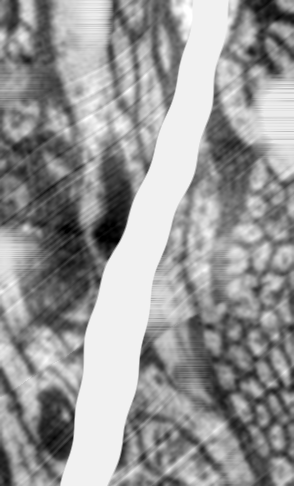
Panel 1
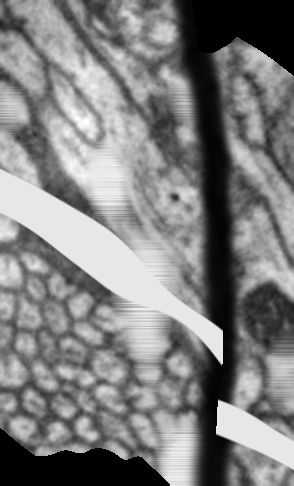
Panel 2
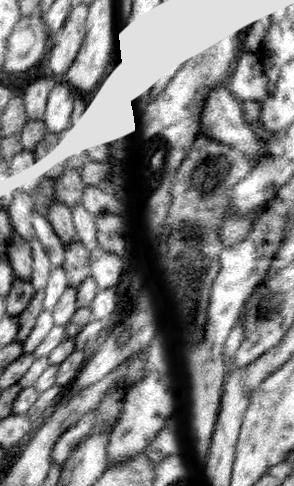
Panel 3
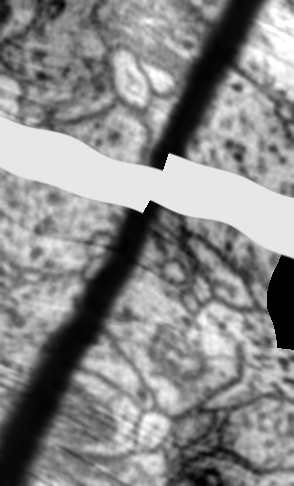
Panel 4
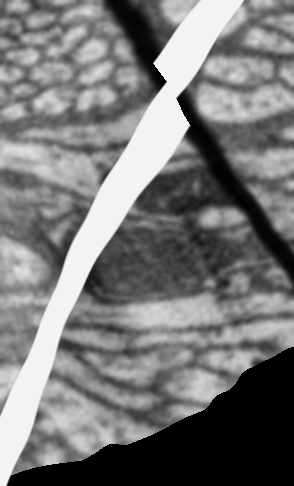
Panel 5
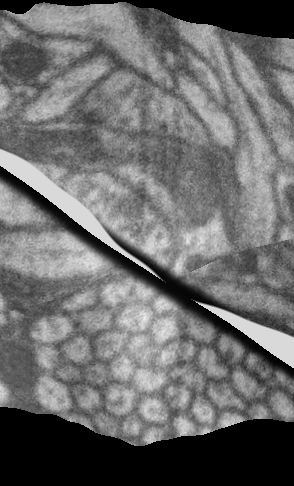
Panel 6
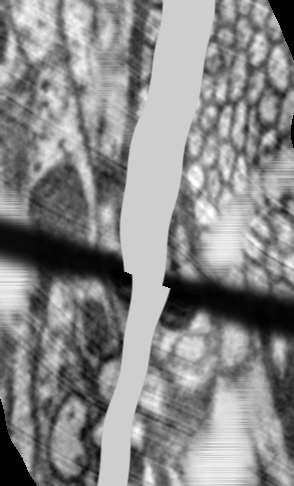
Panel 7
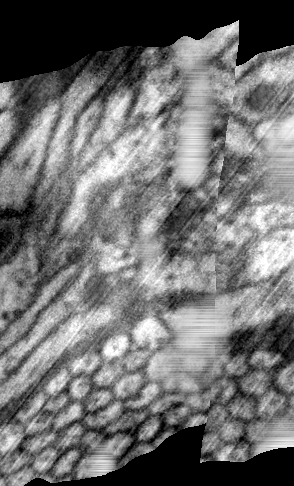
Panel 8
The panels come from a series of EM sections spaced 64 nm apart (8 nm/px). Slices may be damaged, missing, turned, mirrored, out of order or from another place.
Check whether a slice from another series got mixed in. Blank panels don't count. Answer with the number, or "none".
4

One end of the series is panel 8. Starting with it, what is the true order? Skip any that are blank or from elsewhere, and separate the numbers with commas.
8, 6, 2, 1, 5, 3, 7

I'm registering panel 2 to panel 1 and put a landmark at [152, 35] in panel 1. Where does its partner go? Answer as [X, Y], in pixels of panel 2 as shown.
[23, 91]

